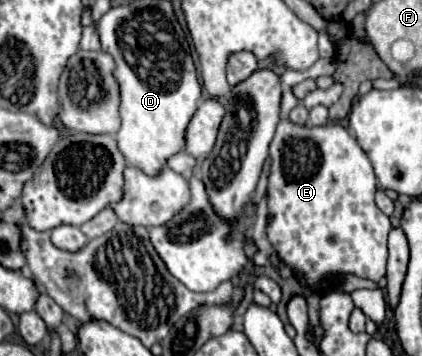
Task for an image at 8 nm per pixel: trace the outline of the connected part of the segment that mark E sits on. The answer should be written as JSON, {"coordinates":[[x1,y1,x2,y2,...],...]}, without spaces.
{"coordinates":[[283,118,279,120,277,132,273,136,269,158,267,240,271,242,273,252,279,256,279,260,285,262,293,272,297,272,315,292,329,292,347,274,379,282,385,276,387,236,393,226,389,216,385,216,375,206,375,172,349,130,335,122,323,126,305,126]]}

